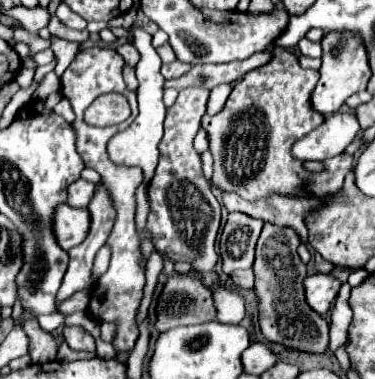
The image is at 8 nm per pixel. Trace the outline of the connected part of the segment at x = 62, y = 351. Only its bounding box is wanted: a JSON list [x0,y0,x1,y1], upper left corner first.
[57,342,91,360]

